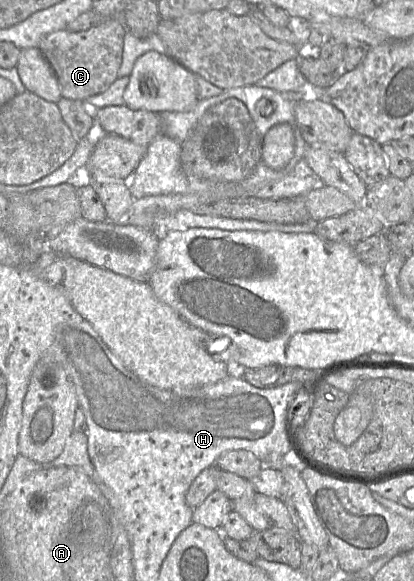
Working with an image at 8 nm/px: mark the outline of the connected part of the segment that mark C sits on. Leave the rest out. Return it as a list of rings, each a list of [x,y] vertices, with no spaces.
[[[116,18],[86,31],[55,31],[41,40],[38,48],[53,68],[63,97],[84,101],[88,97],[105,92],[111,86],[119,77],[126,31],[125,24]]]

